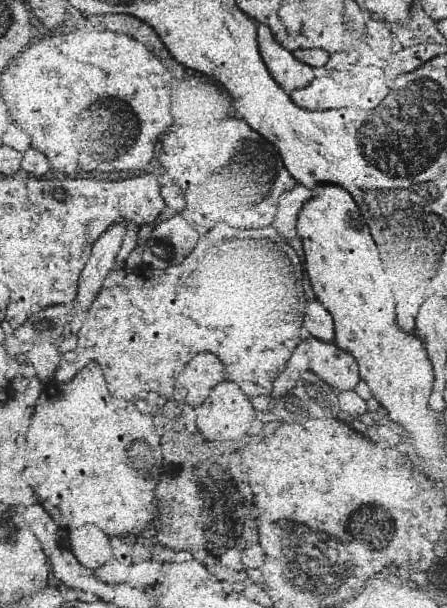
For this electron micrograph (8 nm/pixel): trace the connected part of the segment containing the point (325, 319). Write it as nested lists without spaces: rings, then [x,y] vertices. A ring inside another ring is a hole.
[[[318,299],[310,301],[310,305],[308,305],[308,313],[304,319],[304,331],[310,337],[318,337],[324,341],[334,339],[334,319]]]

